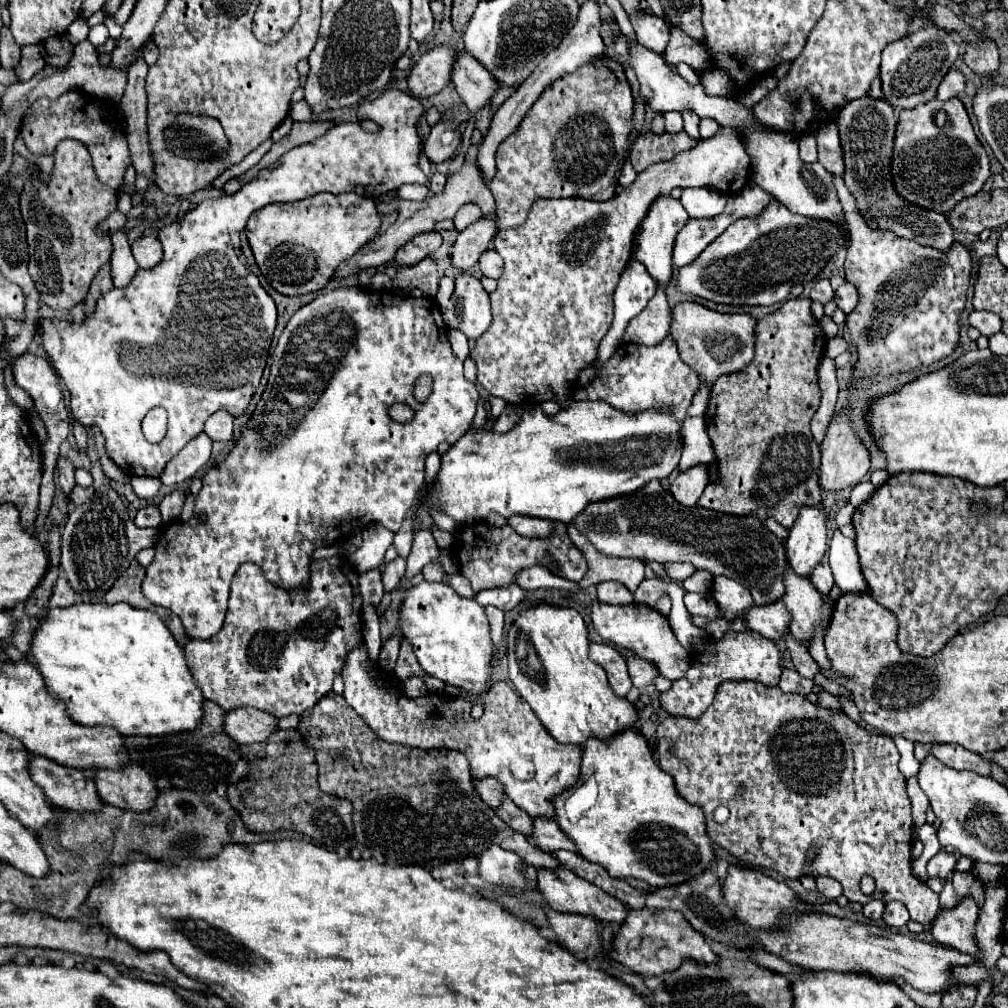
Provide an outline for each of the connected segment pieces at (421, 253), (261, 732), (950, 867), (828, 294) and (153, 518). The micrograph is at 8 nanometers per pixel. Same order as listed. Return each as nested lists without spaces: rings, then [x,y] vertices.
[[[436,231],[416,235],[414,239],[410,239],[404,247],[400,247],[400,249],[396,251],[394,261],[396,261],[398,265],[402,265],[402,267],[416,265],[416,263],[420,263],[426,255],[434,253],[440,245],[442,245],[442,237],[440,237],[440,233],[436,233]]]
[[[242,707],[226,713],[224,729],[236,743],[262,743],[278,731],[278,719],[266,711]]]
[[[940,849],[930,861],[928,861],[928,875],[930,877],[940,877],[946,879],[950,877],[950,873],[954,871],[956,865],[956,857],[952,853],[946,853],[944,849]]]
[[[820,279],[820,281],[814,283],[810,299],[820,301],[820,303],[828,303],[832,297],[834,297],[834,289],[832,289],[832,285],[830,285],[828,279]]]
[[[148,505],[148,507],[144,507],[144,509],[140,509],[138,513],[136,513],[136,525],[138,527],[160,527],[160,515],[156,515],[156,509],[152,509],[154,505]]]

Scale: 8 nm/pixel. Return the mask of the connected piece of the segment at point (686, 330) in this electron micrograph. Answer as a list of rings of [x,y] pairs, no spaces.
[[[682,301],[672,309],[672,323],[668,335],[672,335],[678,353],[686,365],[690,365],[698,377],[712,387],[720,375],[740,371],[754,357],[754,325],[756,321],[746,313],[724,315],[710,311],[704,305]]]

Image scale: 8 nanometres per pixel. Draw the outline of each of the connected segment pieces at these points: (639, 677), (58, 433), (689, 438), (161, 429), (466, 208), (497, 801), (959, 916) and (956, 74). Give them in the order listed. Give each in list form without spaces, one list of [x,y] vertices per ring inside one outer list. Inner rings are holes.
[[[628,655],[628,657],[626,657],[626,663],[628,663],[630,679],[632,679],[632,683],[634,683],[638,689],[644,689],[644,687],[652,685],[654,679],[660,675],[658,669],[656,669],[650,661],[638,659],[636,655]]]
[[[24,353],[22,357],[18,357],[14,361],[14,379],[16,379],[16,385],[22,387],[34,399],[34,405],[36,405],[36,409],[38,409],[38,413],[44,419],[46,429],[48,429],[48,443],[42,445],[44,475],[42,475],[42,489],[40,489],[40,515],[36,519],[36,525],[42,527],[44,521],[46,521],[46,517],[48,517],[50,505],[52,505],[52,497],[54,497],[54,481],[52,481],[52,475],[54,475],[54,469],[56,469],[58,447],[60,447],[60,443],[70,433],[70,417],[68,417],[68,411],[66,411],[66,405],[64,405],[64,395],[62,395],[60,379],[58,379],[56,371],[50,367],[50,363],[42,355]]]
[[[686,419],[682,437],[684,437],[684,451],[678,464],[680,471],[688,471],[690,467],[702,465],[702,463],[708,465],[716,460],[702,419]]]
[[[154,407],[146,413],[146,419],[142,421],[144,437],[162,437],[166,435],[166,411],[162,407]]]
[[[466,203],[466,205],[460,207],[460,211],[458,211],[456,217],[454,217],[454,229],[456,229],[456,231],[462,231],[462,229],[466,229],[470,223],[478,221],[480,217],[482,217],[480,207],[478,207],[476,203]]]
[[[476,779],[474,781],[474,789],[478,791],[480,799],[492,807],[494,811],[498,811],[502,807],[502,801],[506,799],[506,793],[504,793],[504,787],[498,783],[498,779]]]
[[[966,897],[954,909],[940,909],[930,925],[930,933],[934,941],[980,959],[982,951],[978,949],[974,937],[978,913],[979,907],[970,897]]]
[[[950,69],[938,87],[938,99],[946,101],[950,97],[958,97],[964,89],[964,75],[956,69]]]

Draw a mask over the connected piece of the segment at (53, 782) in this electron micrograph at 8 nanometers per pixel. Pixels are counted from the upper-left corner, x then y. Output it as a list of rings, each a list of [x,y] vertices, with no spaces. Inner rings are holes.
[[[34,755],[30,761],[30,775],[32,779],[44,789],[48,801],[54,807],[62,807],[68,811],[100,811],[104,805],[92,773],[64,767],[52,763],[46,757]],[[52,765],[52,771],[50,771]]]

